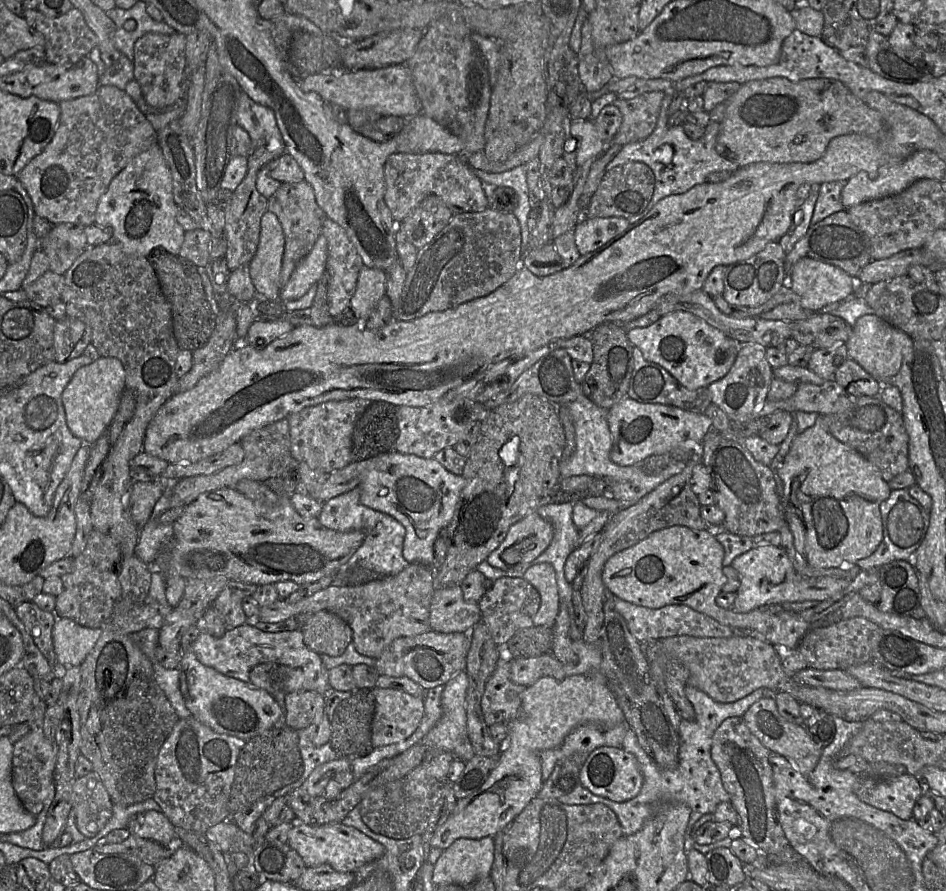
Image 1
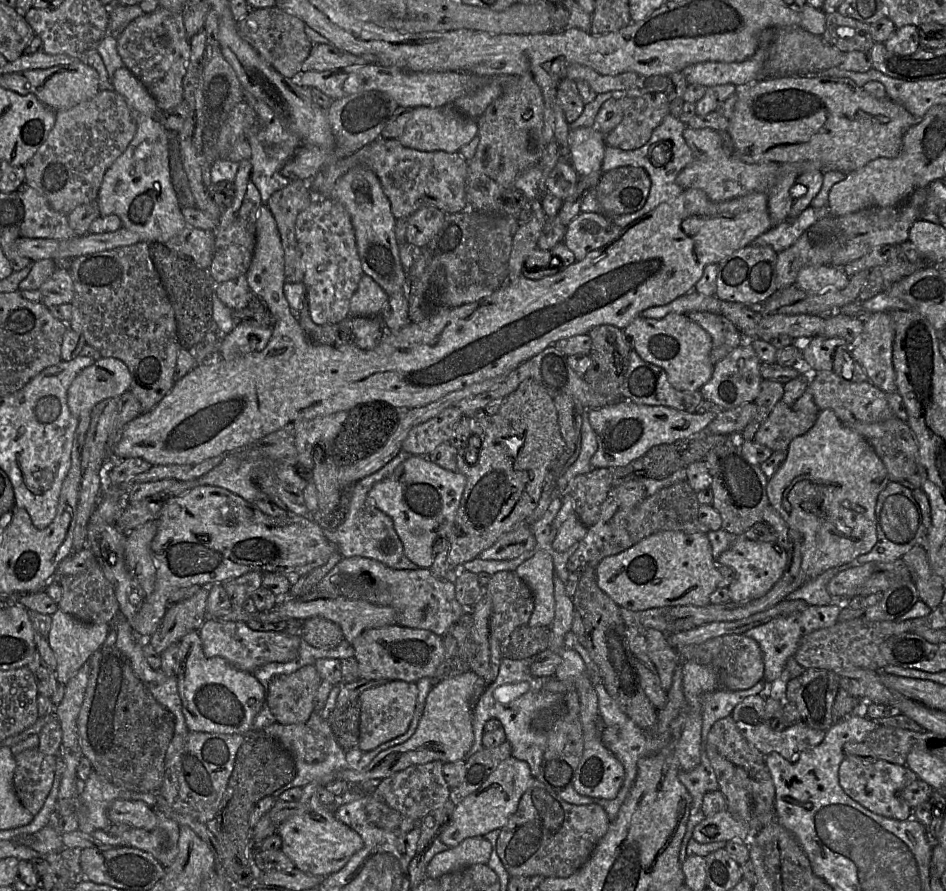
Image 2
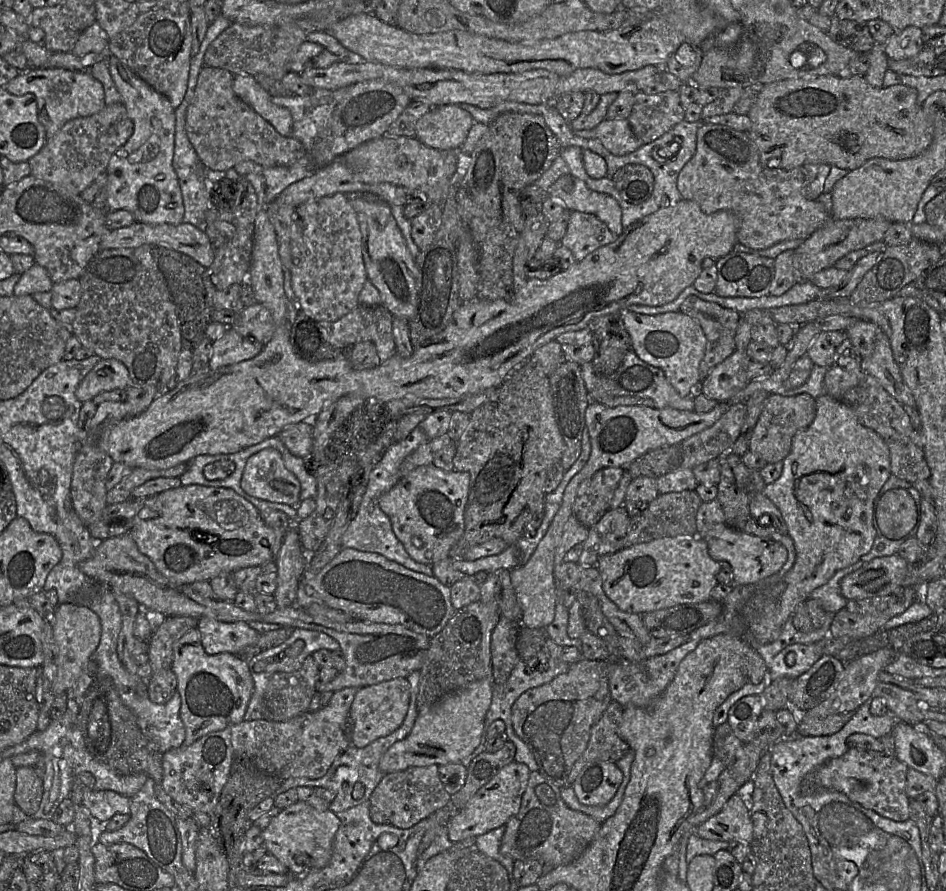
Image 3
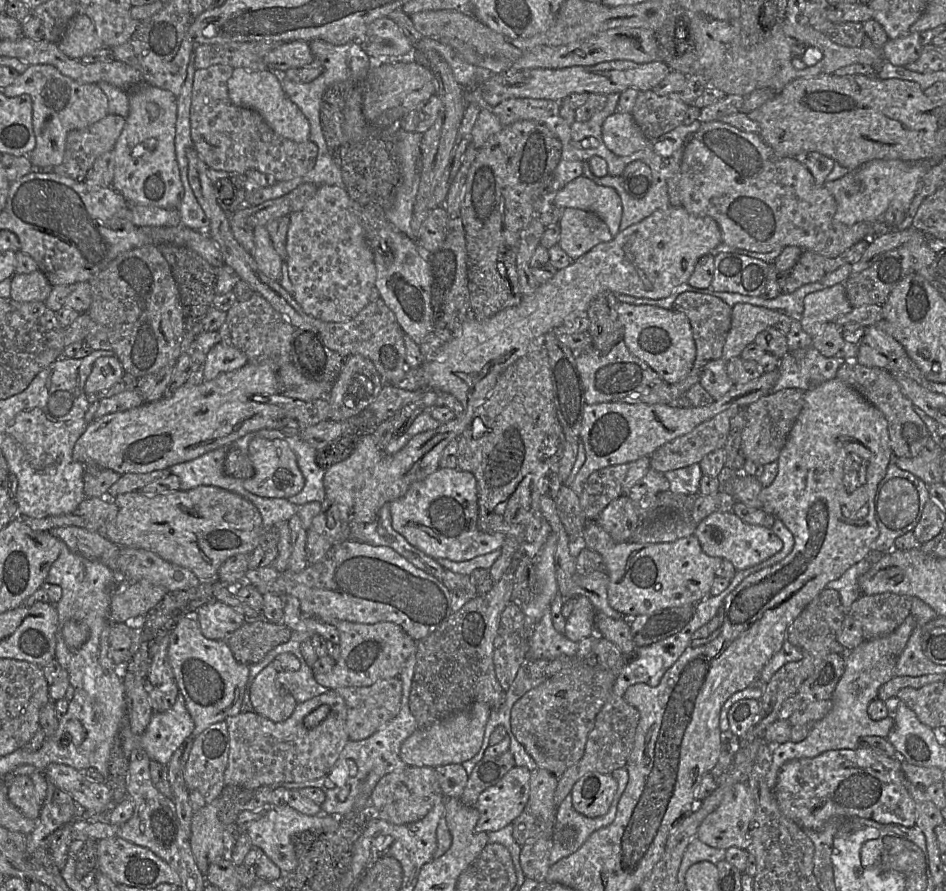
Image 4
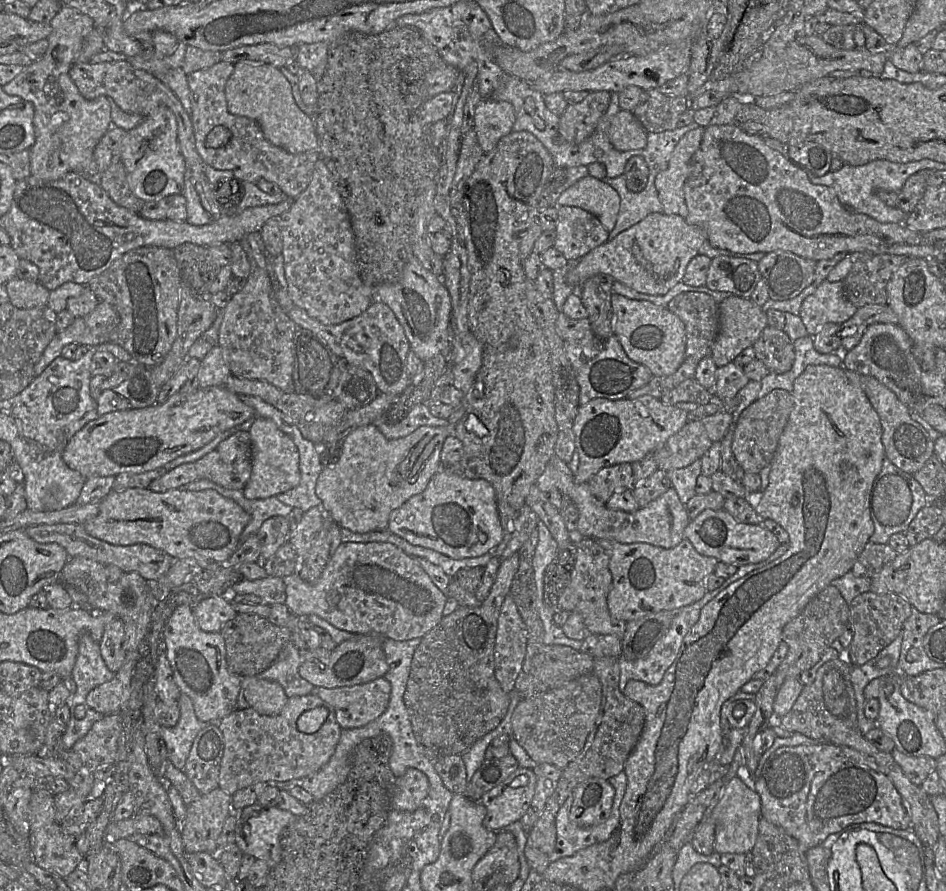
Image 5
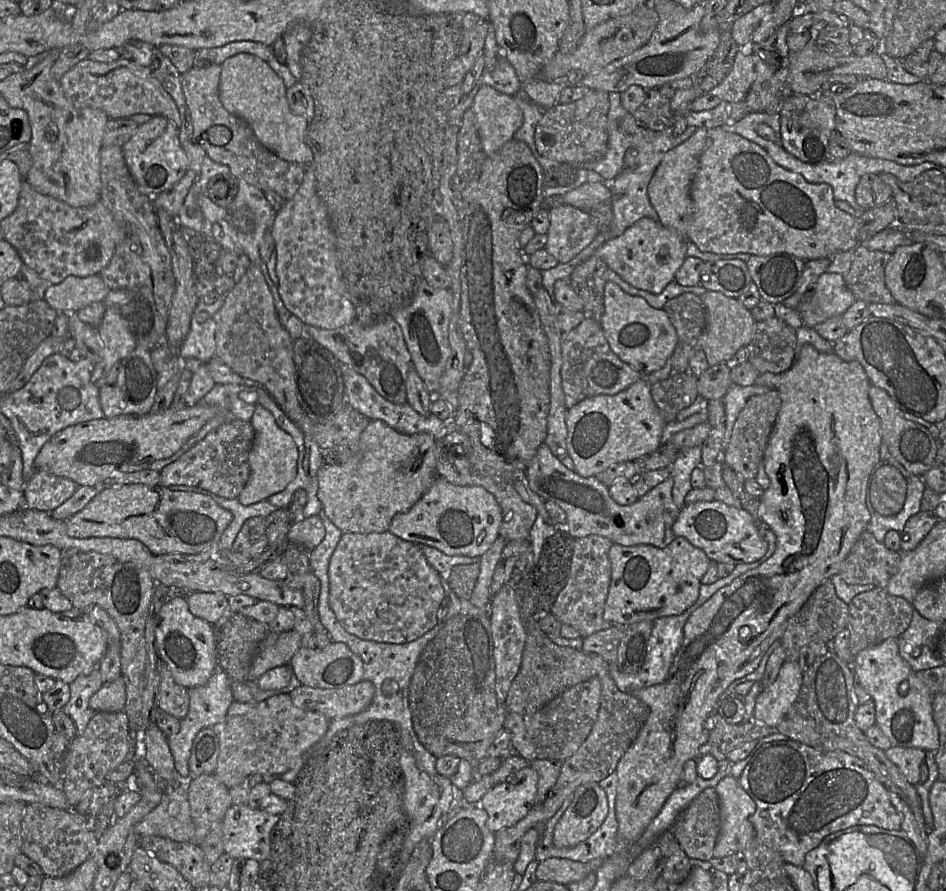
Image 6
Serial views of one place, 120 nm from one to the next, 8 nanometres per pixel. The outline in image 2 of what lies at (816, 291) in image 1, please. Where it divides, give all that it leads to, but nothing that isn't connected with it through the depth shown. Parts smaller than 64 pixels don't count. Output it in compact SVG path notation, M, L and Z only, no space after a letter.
M832 265L809 266L800 270L796 285L808 293L826 290L841 290L849 283L850 277L842 267Z

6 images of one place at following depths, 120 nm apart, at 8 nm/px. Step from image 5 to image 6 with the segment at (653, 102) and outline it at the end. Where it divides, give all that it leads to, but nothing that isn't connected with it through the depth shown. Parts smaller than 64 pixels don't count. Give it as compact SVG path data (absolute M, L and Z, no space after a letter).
M658 88L649 89L644 102L632 114L640 125L653 131L670 131L675 122L670 101Z

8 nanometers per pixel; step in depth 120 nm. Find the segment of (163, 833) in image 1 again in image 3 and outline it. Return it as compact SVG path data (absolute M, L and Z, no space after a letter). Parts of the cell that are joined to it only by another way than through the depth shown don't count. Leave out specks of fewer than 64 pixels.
M83 787L83 805L89 810L92 817L102 823L107 823L116 814L130 814L130 798L112 790L96 791Z

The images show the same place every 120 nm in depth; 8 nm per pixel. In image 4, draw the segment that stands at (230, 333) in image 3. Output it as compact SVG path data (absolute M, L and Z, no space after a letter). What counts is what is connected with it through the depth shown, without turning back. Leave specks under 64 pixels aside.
M221 340L207 353L204 380L212 380L223 372L237 370L248 363L244 352Z

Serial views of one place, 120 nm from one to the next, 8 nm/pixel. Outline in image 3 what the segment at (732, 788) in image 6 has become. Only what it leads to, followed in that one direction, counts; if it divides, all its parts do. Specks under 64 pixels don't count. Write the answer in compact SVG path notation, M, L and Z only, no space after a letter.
M740 794L733 795L716 815L695 829L698 837L710 841L741 841L750 845L753 824L749 804Z

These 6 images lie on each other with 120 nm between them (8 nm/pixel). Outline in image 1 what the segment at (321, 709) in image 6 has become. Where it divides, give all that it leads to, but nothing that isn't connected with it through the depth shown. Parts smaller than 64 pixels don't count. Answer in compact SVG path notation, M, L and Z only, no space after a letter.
M396 688L372 689L375 712L371 726L374 748L402 742L419 727L424 716L424 698Z

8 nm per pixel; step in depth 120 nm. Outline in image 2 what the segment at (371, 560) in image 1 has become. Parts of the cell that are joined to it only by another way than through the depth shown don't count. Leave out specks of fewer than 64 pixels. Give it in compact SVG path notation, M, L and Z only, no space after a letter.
M400 450L398 455L379 471L348 488L349 502L344 520L334 530L324 530L325 536L336 546L342 558L362 556L377 560L390 568L398 570L419 568L405 556L403 544L395 530L393 519L369 502L368 498L368 493L374 484L390 476L401 463L411 456L413 455Z

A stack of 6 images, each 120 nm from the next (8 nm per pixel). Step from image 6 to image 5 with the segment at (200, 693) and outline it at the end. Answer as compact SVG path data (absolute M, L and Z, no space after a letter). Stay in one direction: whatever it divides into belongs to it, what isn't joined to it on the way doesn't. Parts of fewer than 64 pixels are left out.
M181 694L178 700L178 705L179 705L179 709L180 709L180 717L179 720L177 722L177 724L173 727L163 727L161 726L160 728L160 735L162 737L162 739L165 742L166 745L166 749L167 749L167 759L179 770L184 770L185 764L186 764L186 760L189 756L190 750L192 748L193 742L196 738L196 736L198 735L198 733L205 728L207 725L216 725L216 724L207 724L205 722L200 721L194 711L194 705L193 702L191 700L191 698L189 696L187 696L186 694Z

